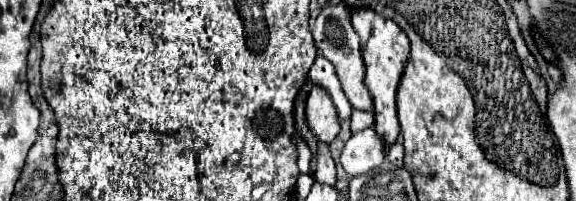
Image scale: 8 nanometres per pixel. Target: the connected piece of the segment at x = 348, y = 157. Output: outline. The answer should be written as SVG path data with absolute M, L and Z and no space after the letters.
M372 127L354 133L340 155L340 165L350 177L376 169L384 159L384 145Z

